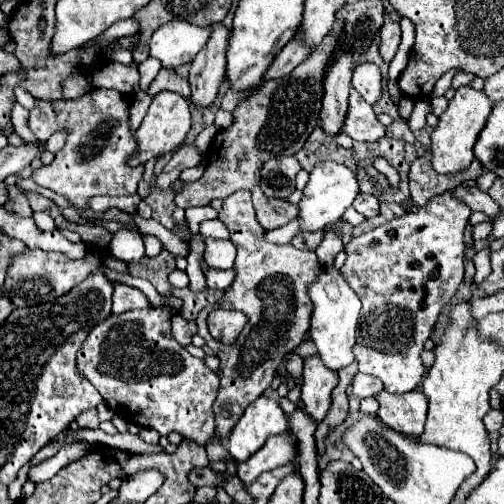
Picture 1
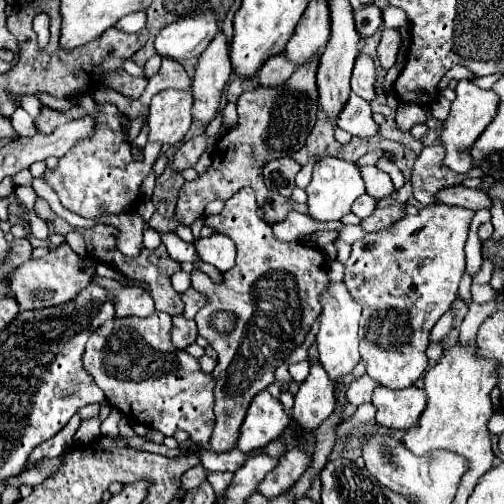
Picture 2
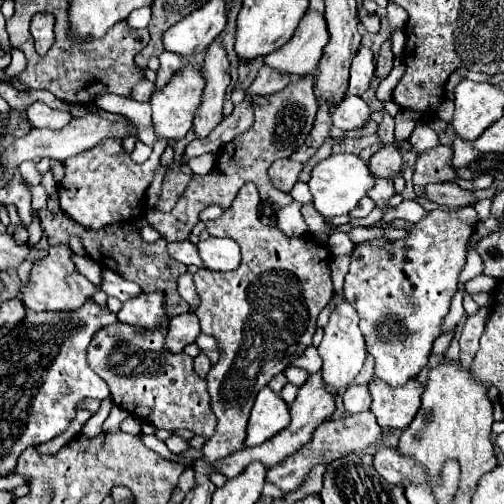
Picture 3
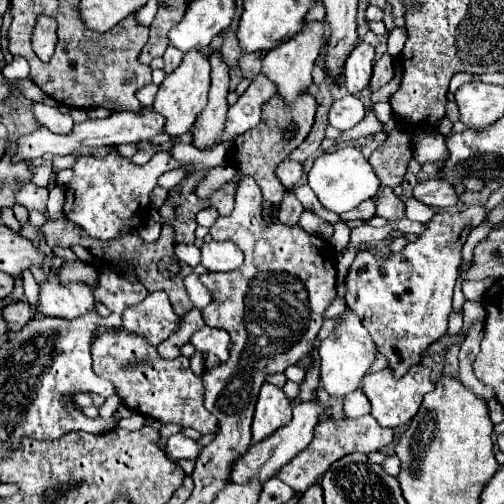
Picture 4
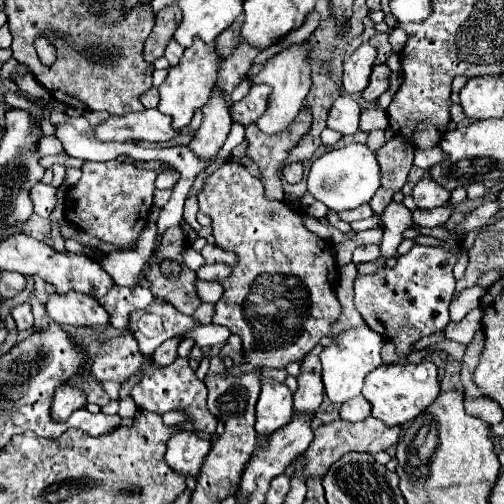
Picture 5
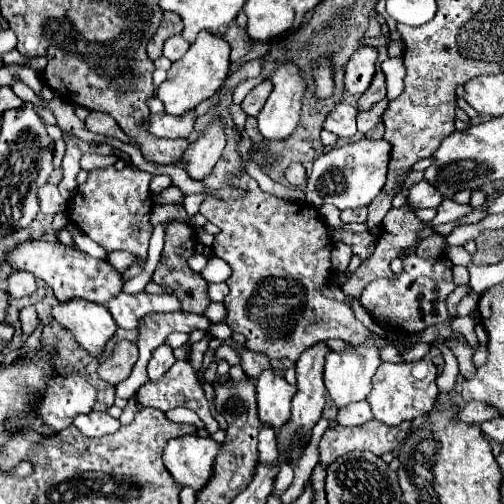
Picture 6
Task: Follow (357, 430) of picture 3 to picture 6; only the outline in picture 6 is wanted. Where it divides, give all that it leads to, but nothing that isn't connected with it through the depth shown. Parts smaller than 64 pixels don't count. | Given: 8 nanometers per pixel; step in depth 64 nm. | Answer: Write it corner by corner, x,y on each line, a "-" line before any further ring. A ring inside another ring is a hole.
370,420
358,428
328,428
320,440
320,462
332,464
338,456
352,450
370,450
376,456
392,452
404,444
412,428
412,422
402,422
400,426
386,426
384,422

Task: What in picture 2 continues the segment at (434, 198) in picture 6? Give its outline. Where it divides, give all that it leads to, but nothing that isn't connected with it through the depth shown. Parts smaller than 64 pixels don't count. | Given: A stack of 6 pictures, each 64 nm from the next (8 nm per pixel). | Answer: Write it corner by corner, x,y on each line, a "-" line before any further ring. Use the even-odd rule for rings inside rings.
462,184
436,192
436,202
444,202
448,206
462,206
462,208
470,208
470,210
490,208
490,198
486,196
484,190
472,190

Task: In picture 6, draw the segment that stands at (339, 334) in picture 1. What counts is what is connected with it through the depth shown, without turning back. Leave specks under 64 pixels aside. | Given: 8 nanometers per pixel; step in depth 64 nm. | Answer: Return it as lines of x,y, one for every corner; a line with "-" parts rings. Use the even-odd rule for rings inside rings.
370,342
368,348
352,348
350,352
330,352
326,356
326,366
324,366
324,384
328,390
328,396
334,400
334,404
338,408
344,408
352,402
360,402
366,400
368,394
372,392
372,376
376,372
376,368
380,366
380,356
378,356
378,348

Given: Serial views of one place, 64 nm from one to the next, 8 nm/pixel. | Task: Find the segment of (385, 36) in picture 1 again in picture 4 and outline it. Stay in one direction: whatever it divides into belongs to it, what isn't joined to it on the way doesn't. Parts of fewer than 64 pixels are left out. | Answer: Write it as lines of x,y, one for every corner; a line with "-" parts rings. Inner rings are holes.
384,54
384,58
380,58
374,64
374,74
372,74
372,80
370,80
370,92
376,92
382,86
386,86
392,80
392,76
394,76
392,56
390,54

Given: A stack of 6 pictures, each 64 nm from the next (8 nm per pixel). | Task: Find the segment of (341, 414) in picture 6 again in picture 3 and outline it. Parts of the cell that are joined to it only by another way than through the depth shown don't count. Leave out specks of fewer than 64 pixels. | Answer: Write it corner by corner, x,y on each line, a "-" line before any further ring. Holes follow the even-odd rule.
354,384
354,386
350,386
344,392
344,406
346,406
346,410
350,414
358,414
358,412
368,410
370,408
370,402
372,402
372,398
370,398
370,392
368,392
366,384
364,386

